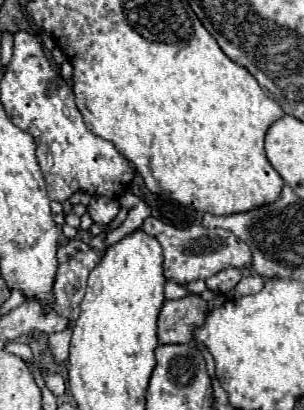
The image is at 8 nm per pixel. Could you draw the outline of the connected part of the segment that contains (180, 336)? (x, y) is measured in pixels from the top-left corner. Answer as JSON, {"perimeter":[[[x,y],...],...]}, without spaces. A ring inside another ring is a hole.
{"perimeter":[[[188,294],[180,300],[166,300],[158,316],[158,342],[182,344],[192,340],[192,326],[200,326],[206,318],[208,304],[202,296]]]}

